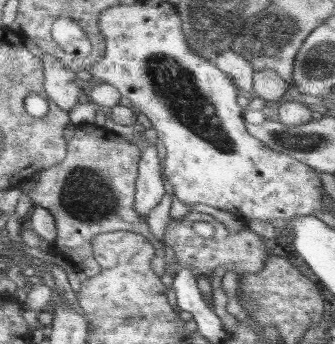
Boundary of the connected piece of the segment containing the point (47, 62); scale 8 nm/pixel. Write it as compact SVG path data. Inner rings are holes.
M42 51L43 86L47 99L69 112L78 102L80 89L83 86L76 77L76 68L66 69L58 58Z

